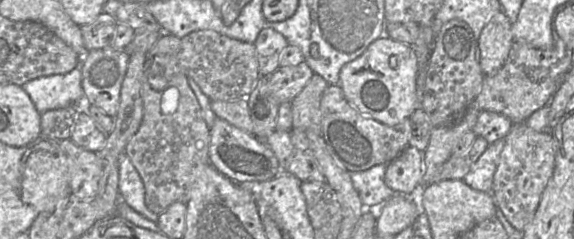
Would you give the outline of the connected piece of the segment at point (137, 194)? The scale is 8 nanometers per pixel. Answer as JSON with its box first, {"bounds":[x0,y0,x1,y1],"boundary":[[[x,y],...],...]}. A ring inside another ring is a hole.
{"bounds":[118,154,159,223],"boundary":[[[126,154],[119,164],[118,190],[120,198],[131,208],[148,220],[157,223],[159,215],[150,211],[146,206],[143,181]]]}

